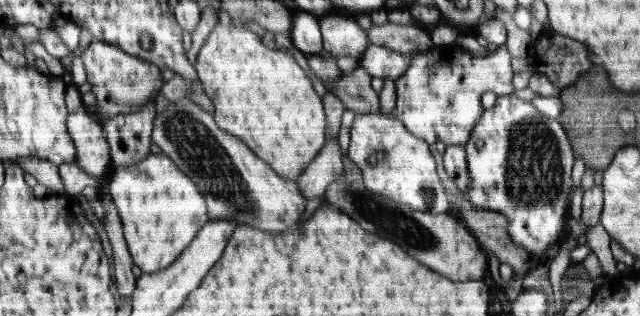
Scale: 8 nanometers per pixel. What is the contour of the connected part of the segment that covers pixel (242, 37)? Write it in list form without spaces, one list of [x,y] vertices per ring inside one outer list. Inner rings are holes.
[[[227,21],[218,22],[212,31],[210,32],[205,43],[202,45],[200,51],[197,54],[196,64],[194,65],[197,71],[198,78],[204,84],[205,92],[208,95],[208,98],[214,103],[214,117],[216,123],[224,131],[230,132],[232,135],[240,135],[243,143],[251,149],[260,159],[265,160],[268,164],[271,164],[271,167],[284,179],[287,180],[296,180],[299,179],[300,175],[303,174],[303,171],[307,169],[307,166],[310,165],[312,161],[316,158],[316,155],[319,155],[319,152],[323,150],[326,142],[326,119],[327,115],[324,115],[325,103],[322,103],[322,99],[316,95],[314,87],[312,87],[312,81],[310,77],[304,73],[304,69],[292,59],[292,54],[284,50],[278,49],[268,49],[266,45],[260,43],[260,37],[258,34],[252,32],[248,28],[244,27],[243,24],[237,23],[236,21]]]

